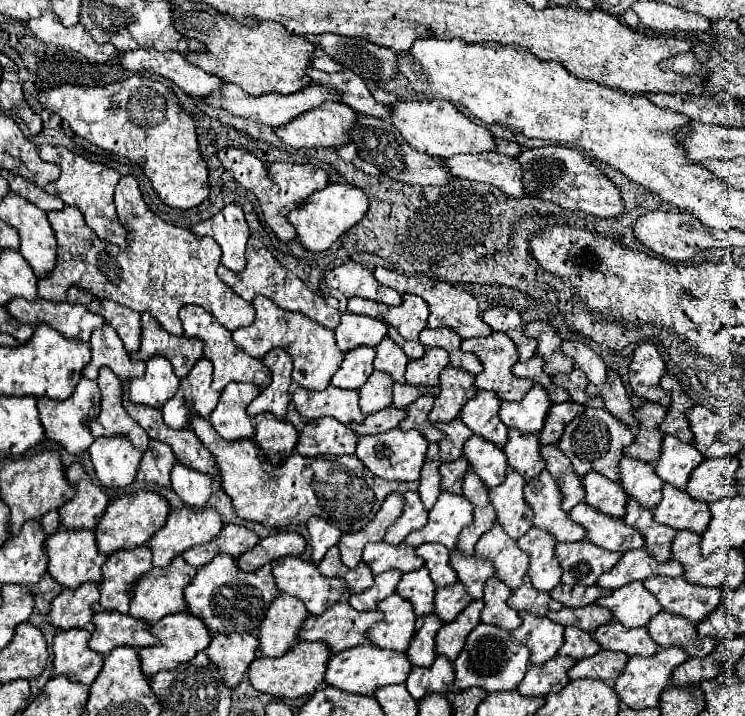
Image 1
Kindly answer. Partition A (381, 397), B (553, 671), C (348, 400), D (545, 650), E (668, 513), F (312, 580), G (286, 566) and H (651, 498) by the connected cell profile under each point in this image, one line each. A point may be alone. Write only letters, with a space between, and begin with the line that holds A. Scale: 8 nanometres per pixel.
A
B
C
D
E
F G
H

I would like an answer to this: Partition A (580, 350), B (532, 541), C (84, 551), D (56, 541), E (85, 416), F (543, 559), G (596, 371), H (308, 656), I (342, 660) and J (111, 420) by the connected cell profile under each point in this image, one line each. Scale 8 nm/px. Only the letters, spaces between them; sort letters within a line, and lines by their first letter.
A G
B F
C D
E
H
I
J

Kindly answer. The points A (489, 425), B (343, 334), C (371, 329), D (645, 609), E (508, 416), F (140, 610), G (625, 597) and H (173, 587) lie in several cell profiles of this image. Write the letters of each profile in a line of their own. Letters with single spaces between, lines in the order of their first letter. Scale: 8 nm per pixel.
A
B C
D G
E
F H

